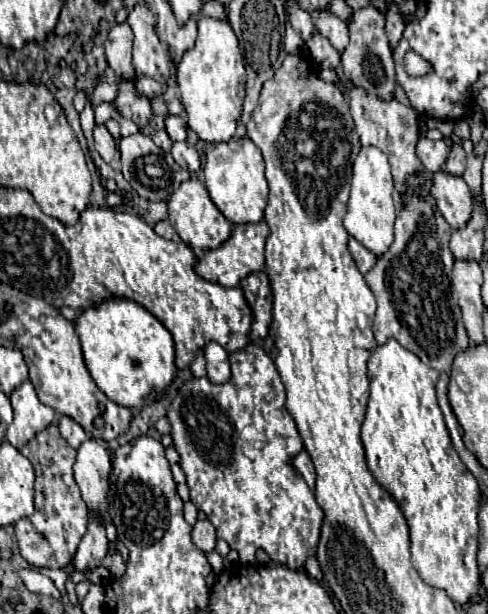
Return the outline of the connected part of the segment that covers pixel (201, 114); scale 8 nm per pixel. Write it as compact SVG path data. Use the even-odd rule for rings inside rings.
M203 16L199 18L197 28L199 34L195 46L187 50L187 54L183 54L177 64L177 82L181 102L187 112L187 124L197 134L197 138L205 142L229 142L235 136L237 120L241 114L241 102L245 96L243 52L227 20Z

